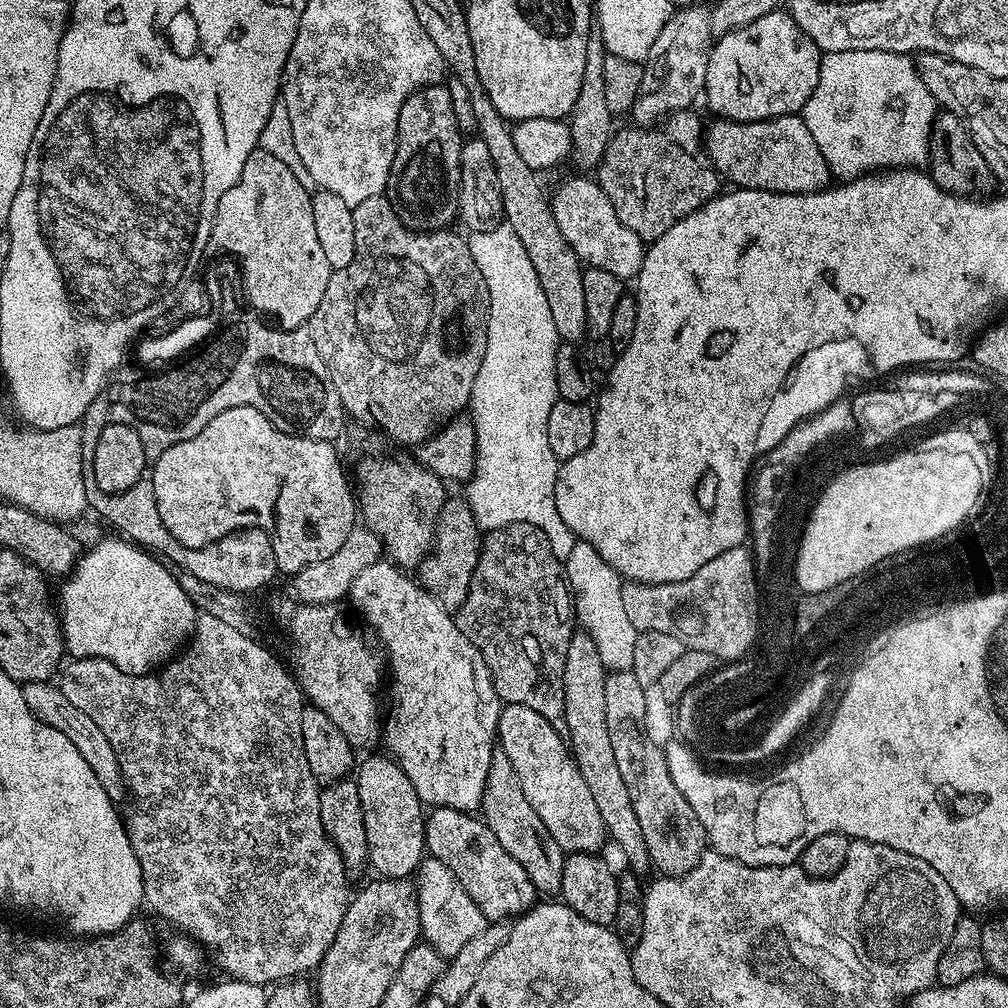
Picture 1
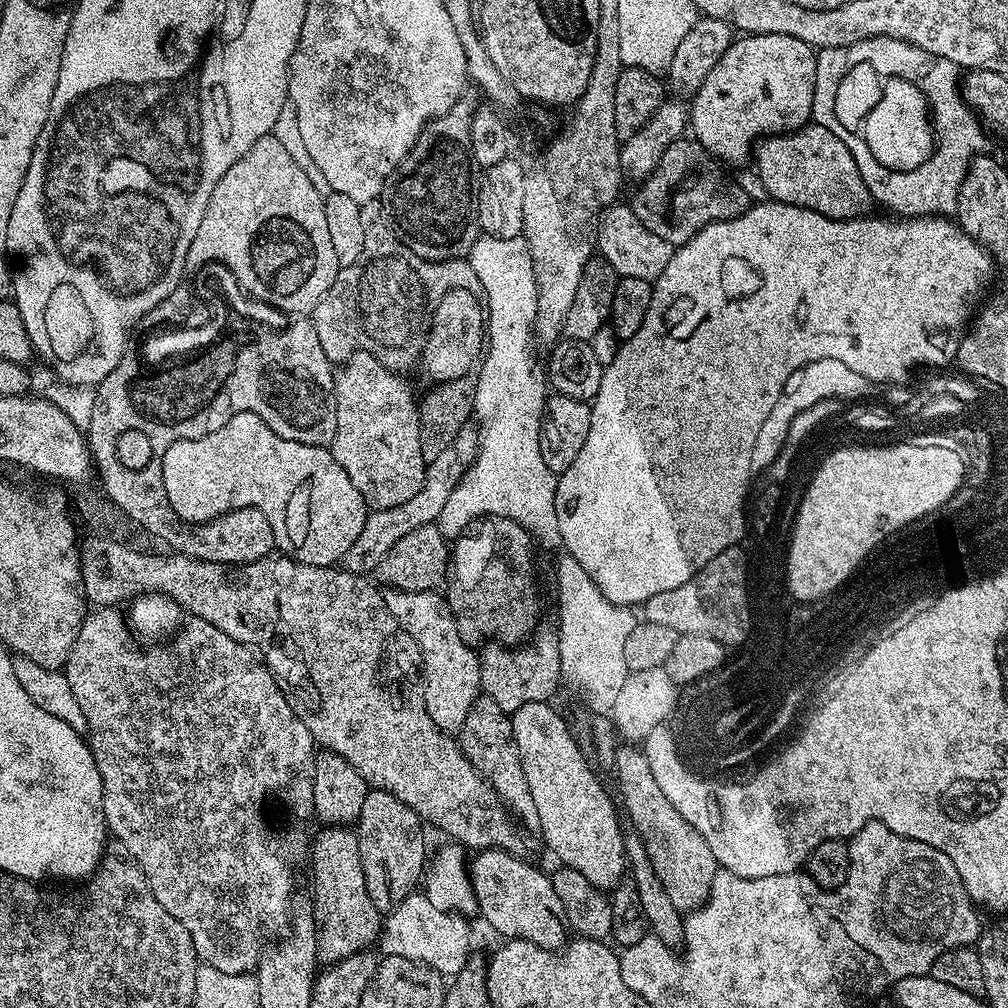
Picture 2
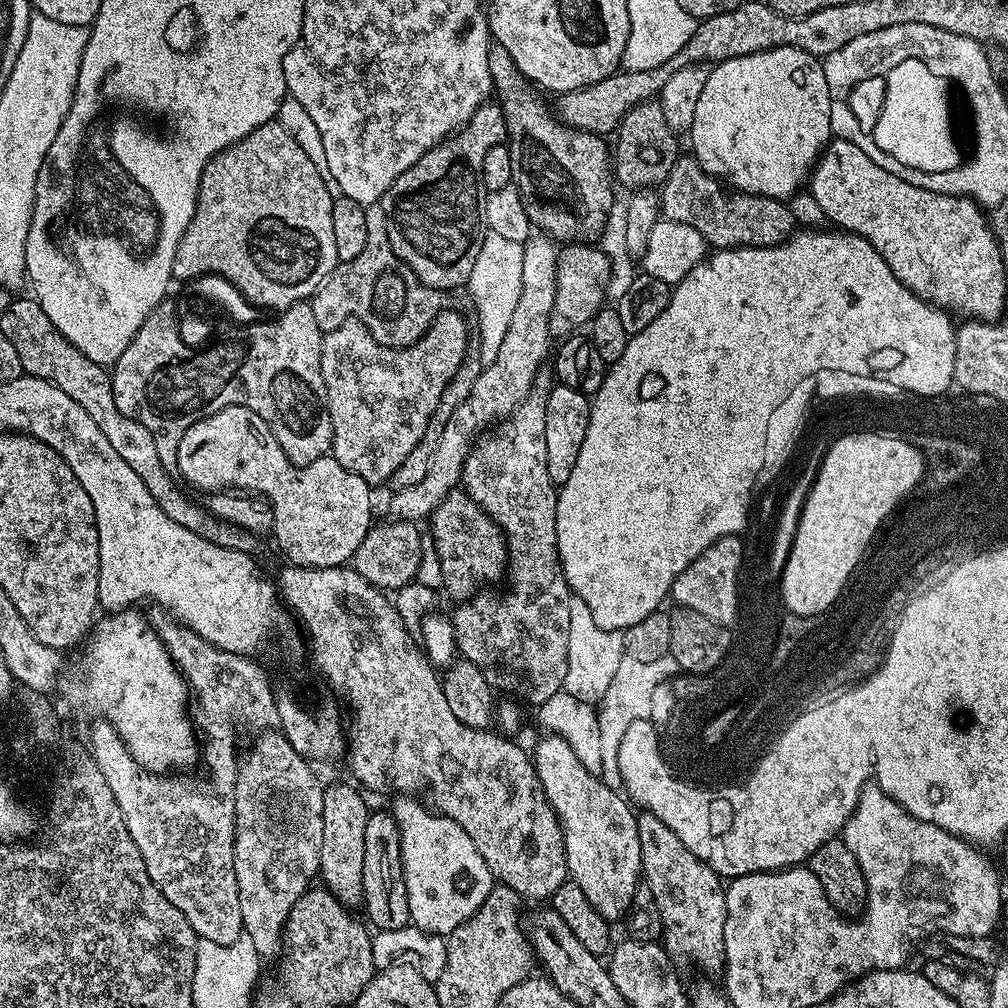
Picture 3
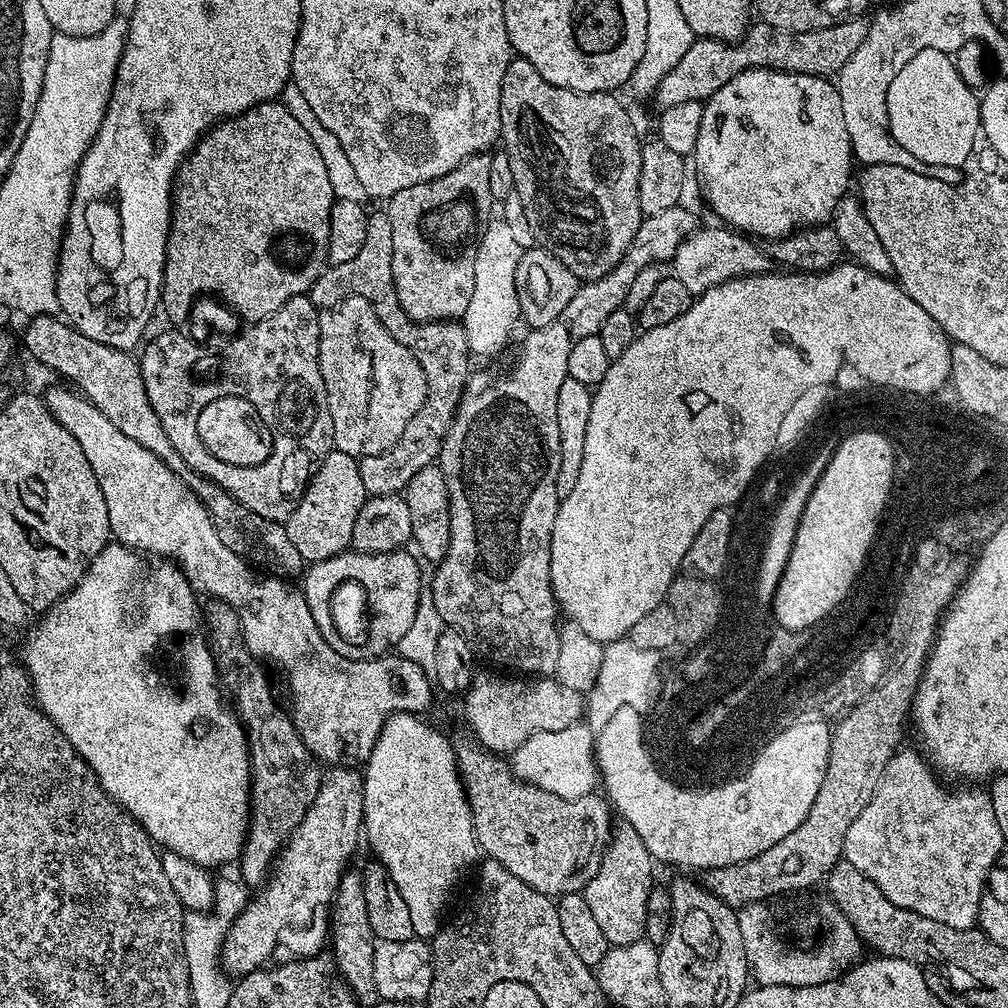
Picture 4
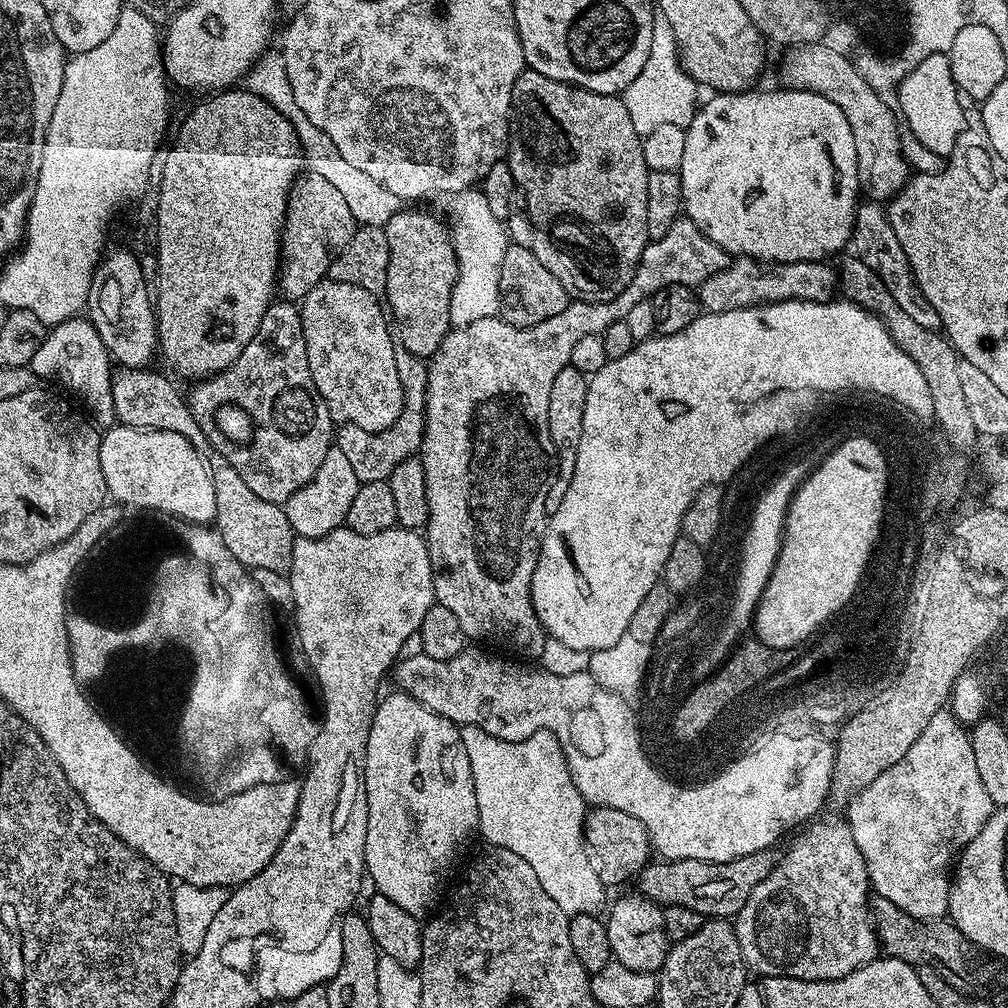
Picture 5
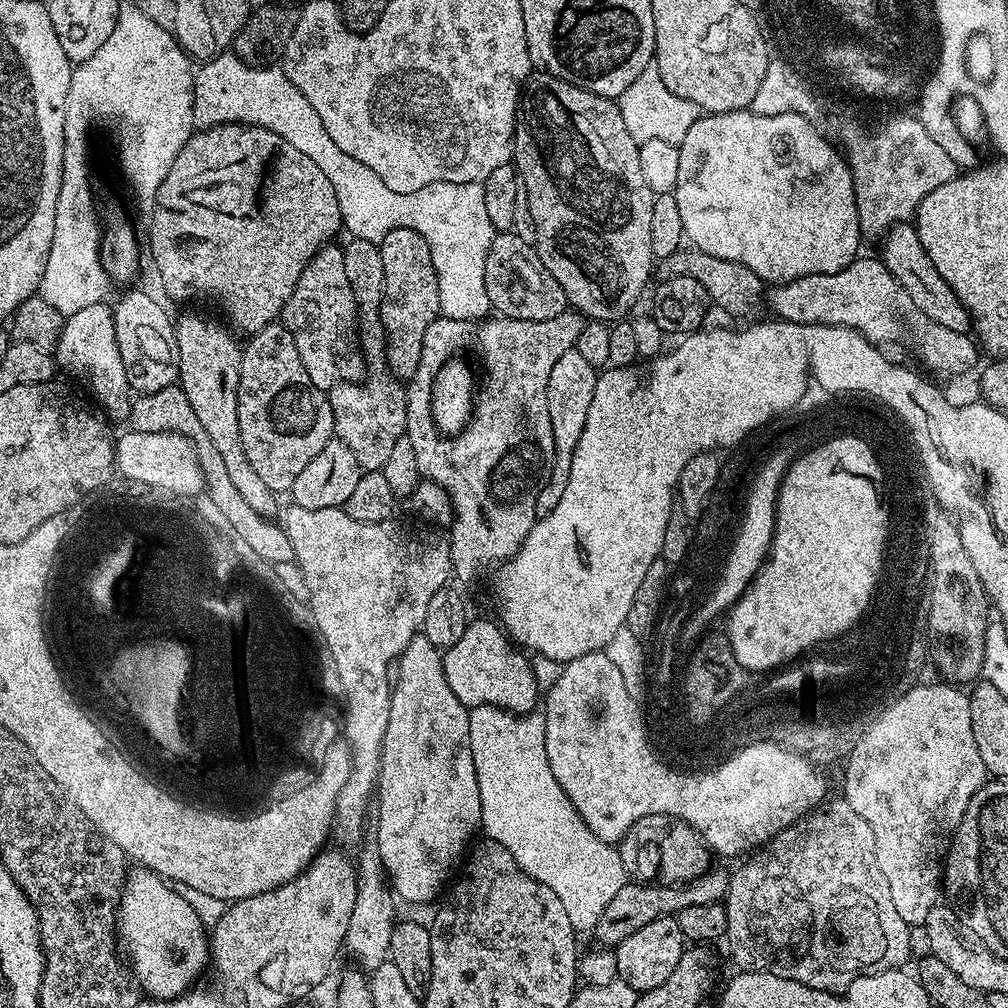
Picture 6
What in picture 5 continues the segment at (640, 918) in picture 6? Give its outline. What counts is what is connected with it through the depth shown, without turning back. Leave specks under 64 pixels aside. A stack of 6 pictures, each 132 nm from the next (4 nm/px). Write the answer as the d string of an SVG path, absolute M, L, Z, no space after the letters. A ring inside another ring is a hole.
M767 848L766 850L758 850L749 856L726 862L665 859L661 859L660 864L649 862L638 873L638 881L640 880L638 892L639 895L647 896L649 900L661 906L670 904L686 906L697 912L701 918L735 918L742 910L742 906L746 906L746 898L750 898L750 894L754 894L754 886L758 886L758 882L762 882L762 878L766 878L766 874L770 874L770 870L774 870L778 859L777 853L774 853L772 848Z

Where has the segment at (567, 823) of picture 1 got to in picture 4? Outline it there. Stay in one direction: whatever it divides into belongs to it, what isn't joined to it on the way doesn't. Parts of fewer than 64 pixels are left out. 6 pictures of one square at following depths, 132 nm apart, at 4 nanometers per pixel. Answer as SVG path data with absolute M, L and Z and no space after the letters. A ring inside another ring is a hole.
M621 823L608 841L598 872L590 878L582 893L609 945L632 944L635 940L644 939L646 898L654 886L652 867L652 855L646 850L642 838L638 838L630 825Z

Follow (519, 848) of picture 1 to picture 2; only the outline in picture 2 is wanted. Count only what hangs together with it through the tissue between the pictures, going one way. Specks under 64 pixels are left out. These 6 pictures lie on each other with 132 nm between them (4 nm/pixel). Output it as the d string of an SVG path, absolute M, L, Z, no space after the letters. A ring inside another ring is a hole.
M483 694L477 696L474 706L470 706L470 714L466 714L466 722L460 728L458 743L463 748L466 758L474 766L476 773L483 780L487 780L488 785L495 790L496 796L501 804L508 809L509 813L525 829L528 827L533 834L539 833L538 809L534 807L534 797L530 795L530 785L527 784L526 778L522 774L522 758L518 754L518 742L514 742L514 726L512 725L511 715L504 712L502 706L498 706L498 702L494 702L490 697Z

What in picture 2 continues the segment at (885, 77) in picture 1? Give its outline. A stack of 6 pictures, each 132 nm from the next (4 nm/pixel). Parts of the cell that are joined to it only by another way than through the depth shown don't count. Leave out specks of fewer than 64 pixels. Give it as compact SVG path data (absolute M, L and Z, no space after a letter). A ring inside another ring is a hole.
M866 38L862 42L854 42L845 48L822 48L819 49L816 57L816 81L814 82L814 106L812 107L812 120L815 123L826 126L826 130L833 132L841 140L844 136L844 124L835 121L832 112L833 91L836 89L836 80L860 58L872 60L876 68L881 72L893 72L896 75L907 76L909 80L916 81L928 96L932 96L932 104L936 104L936 117L931 120L934 129L935 148L932 156L928 160L926 168L920 168L920 172L908 172L908 176L896 176L896 172L884 172L872 156L868 156L868 148L856 148L856 153L852 155L858 170L862 173L862 180L872 194L873 201L877 205L885 204L888 208L893 208L893 213L904 216L923 216L929 212L932 214L952 214L956 211L956 196L960 192L960 184L964 180L964 175L968 172L968 165L972 163L977 154L983 153L984 148L984 128L985 125L978 119L977 113L969 108L962 95L962 72L957 64L950 62L945 56L935 56L934 54L922 50L905 40L898 38Z

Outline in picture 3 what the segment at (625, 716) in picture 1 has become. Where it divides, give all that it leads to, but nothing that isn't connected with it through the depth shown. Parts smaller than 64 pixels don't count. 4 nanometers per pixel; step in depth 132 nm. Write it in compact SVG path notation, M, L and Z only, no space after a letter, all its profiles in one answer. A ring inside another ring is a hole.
M641 811L637 815L636 821L638 822L638 842L642 846L642 862L640 863L642 880L650 890L650 894L654 894L658 914L664 923L662 933L664 951L677 965L684 964L689 960L690 963L697 964L704 971L701 973L719 973L724 966L725 881L711 866L702 862L702 858L690 854L690 850L686 850L686 845L682 843L682 838L678 838L678 834L674 834L674 830L670 830L670 826L666 826L666 822L662 822L662 818L658 818L652 812Z

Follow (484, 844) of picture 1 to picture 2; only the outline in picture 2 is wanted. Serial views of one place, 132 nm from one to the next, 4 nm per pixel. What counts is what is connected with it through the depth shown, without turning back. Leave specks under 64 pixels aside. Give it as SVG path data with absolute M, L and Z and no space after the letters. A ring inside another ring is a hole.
M486 848L471 857L472 889L479 919L484 919L505 941L525 940L555 952L570 939L566 910L554 891L551 875L501 848Z

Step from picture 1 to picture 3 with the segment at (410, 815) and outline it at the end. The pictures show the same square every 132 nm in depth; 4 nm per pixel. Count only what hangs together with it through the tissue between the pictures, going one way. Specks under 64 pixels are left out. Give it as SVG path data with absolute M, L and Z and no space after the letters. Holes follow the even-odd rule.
M373 811L366 822L366 855L362 862L362 890L364 891L362 908L363 911L368 911L366 920L373 929L385 932L409 927L410 906L406 898L406 878L402 870L402 842L400 841L400 831L391 811Z

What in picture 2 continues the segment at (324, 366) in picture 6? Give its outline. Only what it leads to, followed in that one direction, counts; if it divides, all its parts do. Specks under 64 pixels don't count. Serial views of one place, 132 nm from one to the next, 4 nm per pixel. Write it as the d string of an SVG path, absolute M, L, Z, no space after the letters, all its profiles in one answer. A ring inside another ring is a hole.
M455 288L438 302L432 315L432 325L426 338L419 367L436 384L445 384L469 375L477 367L486 348L486 312L479 295L470 290ZM355 352L349 360L339 365L335 373L338 430L334 434L330 451L338 466L350 474L350 482L358 486L358 494L362 494L365 504L372 510L402 506L402 502L414 498L414 494L422 490L424 481L426 461L422 458L420 441L422 408L416 405L416 396L412 393L411 386L396 372L399 371L378 362L378 358L369 352Z

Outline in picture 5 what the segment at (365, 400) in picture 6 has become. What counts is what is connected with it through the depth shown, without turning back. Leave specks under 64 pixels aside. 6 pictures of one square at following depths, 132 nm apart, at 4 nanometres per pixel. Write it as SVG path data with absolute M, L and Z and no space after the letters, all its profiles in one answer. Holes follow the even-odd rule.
M408 356L406 366L401 367L404 409L394 422L394 426L390 426L384 432L367 432L353 424L342 424L335 429L335 447L340 448L342 454L346 454L361 484L387 480L394 466L398 466L398 462L406 462L406 458L419 453L420 443L424 440L424 407L428 393L428 367L429 365L419 356Z

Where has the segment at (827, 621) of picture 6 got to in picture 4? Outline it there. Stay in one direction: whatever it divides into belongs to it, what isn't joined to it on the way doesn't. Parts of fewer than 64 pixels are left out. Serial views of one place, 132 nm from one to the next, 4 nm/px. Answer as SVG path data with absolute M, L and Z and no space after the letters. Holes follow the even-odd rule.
M857 434L856 440L847 436L841 441L806 502L789 560L772 598L770 612L776 615L774 620L777 625L800 628L800 624L812 624L816 616L824 616L824 612L828 612L828 608L844 596L848 580L852 580L852 572L856 572L856 564L860 564L860 559L864 557L864 544L868 544L868 536L872 536L872 524L876 524L876 512L880 512L880 504L884 504L884 492L888 492L888 472L892 469L894 461L890 446L885 440L880 440L879 434Z

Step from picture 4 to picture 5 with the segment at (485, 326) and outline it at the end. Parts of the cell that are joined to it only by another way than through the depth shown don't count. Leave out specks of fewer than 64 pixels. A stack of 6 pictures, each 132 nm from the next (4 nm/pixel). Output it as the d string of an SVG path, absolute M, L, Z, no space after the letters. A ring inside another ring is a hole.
M473 186L462 192L451 193L447 200L448 212L452 215L452 245L460 271L452 291L450 318L453 325L463 326L470 322L478 322L480 318L490 318L501 311L502 258L506 258L510 241L505 221L494 218L479 187Z

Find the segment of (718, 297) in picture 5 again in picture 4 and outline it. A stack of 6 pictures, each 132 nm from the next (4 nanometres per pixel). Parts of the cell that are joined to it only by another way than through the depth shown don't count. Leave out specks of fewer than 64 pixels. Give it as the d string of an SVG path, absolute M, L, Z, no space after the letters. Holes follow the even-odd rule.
M727 226L716 227L720 228L697 227L680 243L670 261L671 275L676 276L693 297L701 296L706 290L739 276L765 275L774 264L771 255L765 249L763 252L755 239Z

